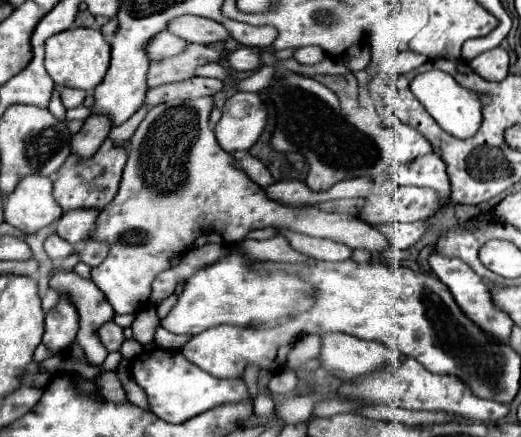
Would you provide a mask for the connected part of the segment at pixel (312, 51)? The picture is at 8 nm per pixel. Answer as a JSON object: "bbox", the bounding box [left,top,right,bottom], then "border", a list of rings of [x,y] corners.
{"bbox":[295,46,325,64],"border":[[[305,46],[295,52],[295,60],[301,64],[317,64],[325,58],[325,52],[319,46]]]}

